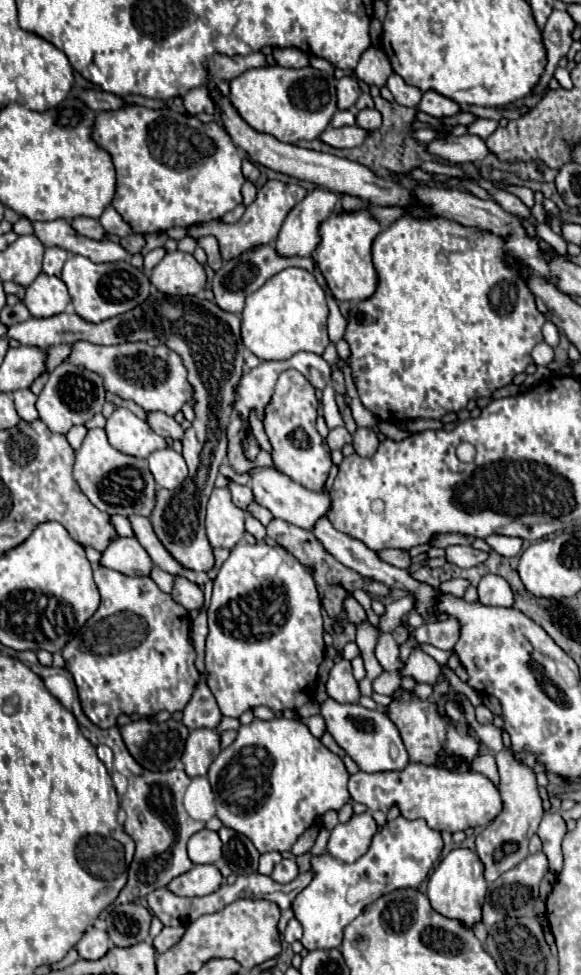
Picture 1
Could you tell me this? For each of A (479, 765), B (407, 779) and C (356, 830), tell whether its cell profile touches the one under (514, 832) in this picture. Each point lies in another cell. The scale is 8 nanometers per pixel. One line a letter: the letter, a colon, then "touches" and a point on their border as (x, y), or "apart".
A: touches (496, 769)
B: touches (501, 809)
C: apart

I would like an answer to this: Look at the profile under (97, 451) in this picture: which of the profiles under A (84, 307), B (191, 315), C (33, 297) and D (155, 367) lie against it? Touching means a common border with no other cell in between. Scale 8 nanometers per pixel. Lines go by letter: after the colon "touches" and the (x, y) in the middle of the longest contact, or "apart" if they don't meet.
A: apart
B: touches (154, 504)
C: apart
D: apart

